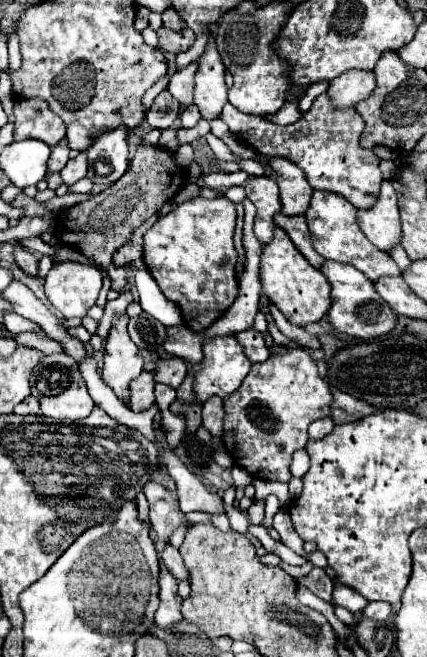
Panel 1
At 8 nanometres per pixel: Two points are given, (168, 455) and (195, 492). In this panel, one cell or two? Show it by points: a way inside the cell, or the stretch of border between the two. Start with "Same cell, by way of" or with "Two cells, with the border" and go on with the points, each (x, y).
Same cell, by way of (183, 473)

